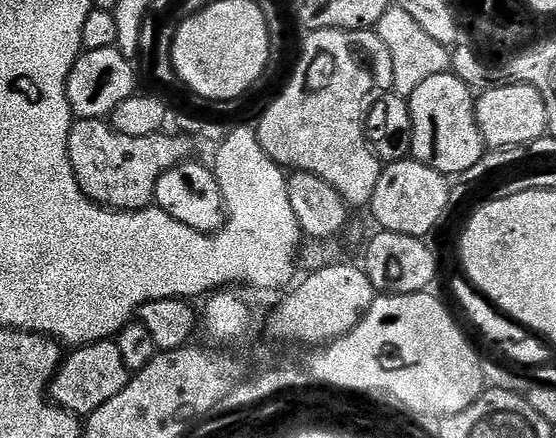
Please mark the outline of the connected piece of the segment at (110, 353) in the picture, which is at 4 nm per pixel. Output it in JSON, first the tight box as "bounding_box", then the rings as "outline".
{"bounding_box":[47,340,131,419],"outline":[[[116,340],[97,341],[93,345],[74,348],[70,353],[73,354],[70,357],[68,354],[62,360],[56,375],[49,383],[47,393],[54,405],[85,419],[90,413],[99,411],[99,407],[103,407],[107,399],[115,399],[119,391],[129,386],[131,374],[127,363],[123,363],[123,355]]]}

